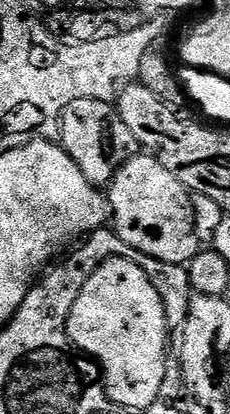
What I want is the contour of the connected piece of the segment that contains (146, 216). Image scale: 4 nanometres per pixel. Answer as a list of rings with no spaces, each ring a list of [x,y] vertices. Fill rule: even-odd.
[[[151,155],[131,158],[114,175],[107,196],[112,228],[128,245],[143,251],[143,255],[151,255],[163,263],[188,266],[194,255],[201,252],[203,242],[195,231],[189,190]]]

